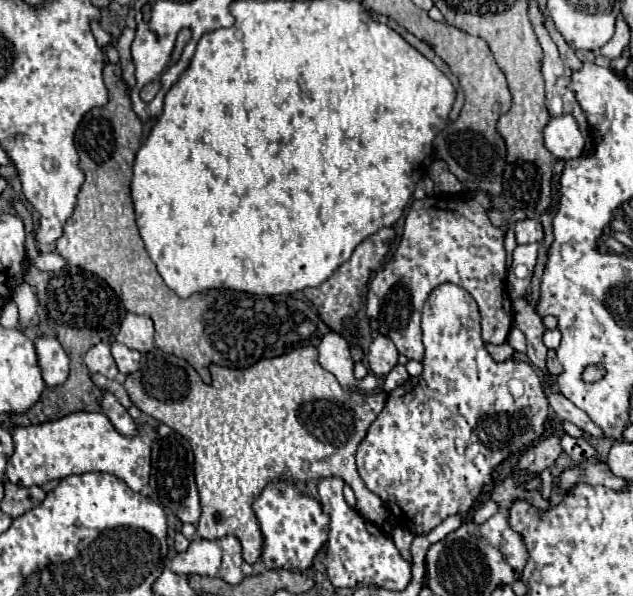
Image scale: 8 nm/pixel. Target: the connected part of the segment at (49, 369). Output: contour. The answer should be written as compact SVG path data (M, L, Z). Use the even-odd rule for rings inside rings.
M40 336L34 340L38 352L38 364L42 368L42 378L46 386L58 386L68 378L68 354L58 340Z

